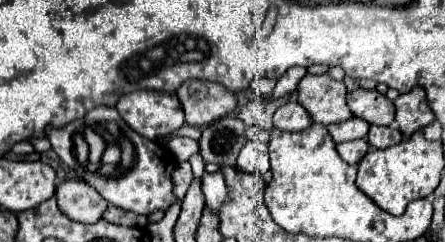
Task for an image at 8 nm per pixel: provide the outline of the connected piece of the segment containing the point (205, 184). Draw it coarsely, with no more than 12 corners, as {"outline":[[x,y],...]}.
{"outline":[[206,172],[202,192],[206,206],[218,216],[230,188],[222,172]]}

